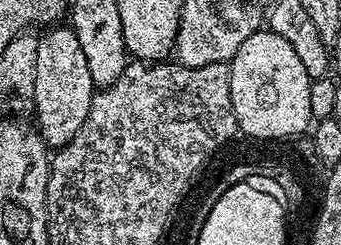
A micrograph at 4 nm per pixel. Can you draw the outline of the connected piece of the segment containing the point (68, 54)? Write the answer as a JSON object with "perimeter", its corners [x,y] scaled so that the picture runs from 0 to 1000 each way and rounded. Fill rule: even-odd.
{"perimeter":[[[155,102],[109,167],[109,245],[103,249],[103,363],[91,392],[97,437],[109,449],[106,531],[135,600],[164,608],[196,592],[208,559],[255,494],[255,445],[267,445],[273,376],[267,298],[255,282],[255,233],[220,151],[211,106]]]}

